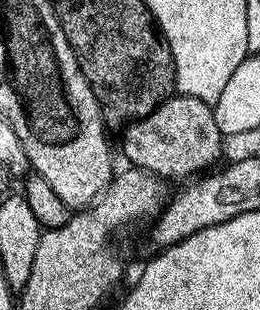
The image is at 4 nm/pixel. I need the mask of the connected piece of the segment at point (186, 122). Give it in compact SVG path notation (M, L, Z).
M194 97L170 98L149 117L130 124L123 151L134 168L163 181L187 179L213 166L223 153L225 138L215 120L214 108Z

